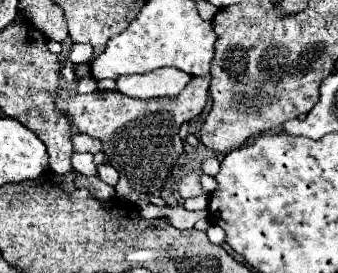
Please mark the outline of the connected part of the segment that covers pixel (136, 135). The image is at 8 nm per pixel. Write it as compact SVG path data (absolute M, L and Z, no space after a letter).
M192 76L186 88L174 98L134 100L116 90L96 90L92 94L74 96L54 94L54 102L58 110L68 114L78 132L102 142L106 162L114 162L110 166L114 166L120 174L116 194L128 202L144 202L146 198L140 196L160 192L172 164L182 154L178 130L184 122L196 118L204 110L208 100L208 84L210 76Z

